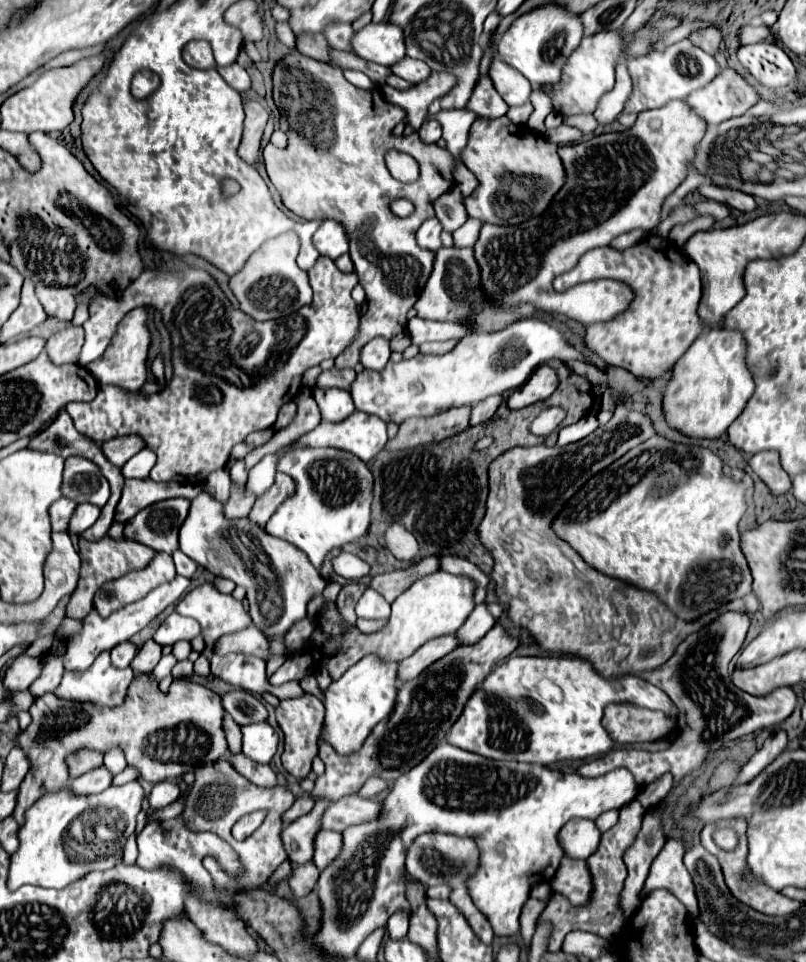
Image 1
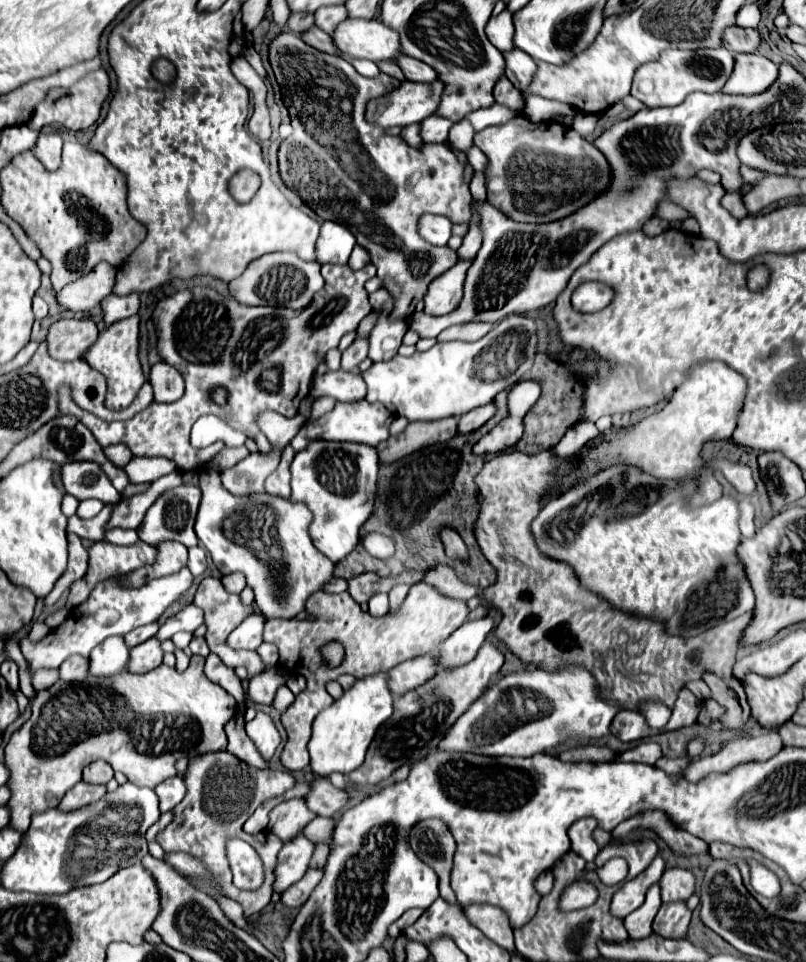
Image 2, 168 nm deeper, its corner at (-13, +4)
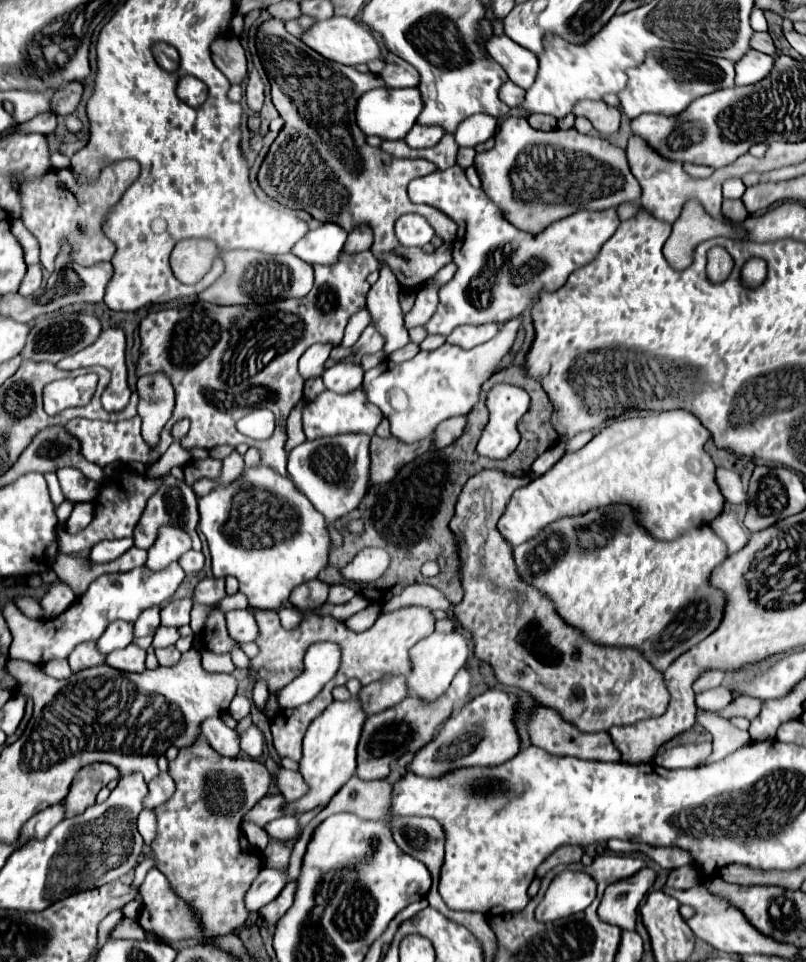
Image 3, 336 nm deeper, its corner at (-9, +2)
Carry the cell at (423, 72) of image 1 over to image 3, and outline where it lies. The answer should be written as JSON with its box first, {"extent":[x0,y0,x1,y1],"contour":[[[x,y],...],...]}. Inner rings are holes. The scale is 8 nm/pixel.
{"extent":[380,53,418,87],"contour":[[[392,53],[386,55],[386,67],[380,77],[386,87],[418,87],[418,71]]]}

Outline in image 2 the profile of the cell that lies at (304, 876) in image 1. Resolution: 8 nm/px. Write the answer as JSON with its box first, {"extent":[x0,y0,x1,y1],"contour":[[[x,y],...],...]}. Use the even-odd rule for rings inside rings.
{"extent":[280,869,322,909],"contour":[[[308,869],[306,875],[298,883],[290,885],[282,893],[282,899],[280,901],[284,903],[284,907],[290,907],[290,909],[302,907],[306,903],[306,899],[310,897],[310,891],[318,885],[320,879],[322,879],[322,869]]]}

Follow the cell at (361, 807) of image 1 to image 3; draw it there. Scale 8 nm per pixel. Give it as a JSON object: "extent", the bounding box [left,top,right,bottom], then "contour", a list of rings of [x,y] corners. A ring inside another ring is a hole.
{"extent":[276,769,308,801],"contour":[[[280,769],[278,777],[276,777],[276,785],[278,791],[288,799],[288,801],[296,801],[298,797],[304,797],[308,785],[304,783],[302,775],[296,771],[288,771],[288,769]]]}

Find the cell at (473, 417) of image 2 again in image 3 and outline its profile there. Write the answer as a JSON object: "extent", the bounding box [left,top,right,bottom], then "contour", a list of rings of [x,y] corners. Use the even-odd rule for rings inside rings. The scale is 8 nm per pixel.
{"extent":[434,417,466,449],"contour":[[[450,417],[450,419],[442,421],[434,433],[434,447],[442,449],[442,447],[454,443],[464,433],[464,429],[466,429],[466,417]]]}

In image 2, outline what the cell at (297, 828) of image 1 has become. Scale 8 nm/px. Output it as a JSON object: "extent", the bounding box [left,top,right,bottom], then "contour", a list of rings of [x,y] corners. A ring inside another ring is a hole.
{"extent":[274,835,314,893],"contour":[[[298,835],[290,843],[286,843],[278,853],[278,867],[274,869],[274,893],[286,891],[292,883],[302,879],[308,869],[310,857],[314,851],[314,843],[310,843],[304,835]]]}

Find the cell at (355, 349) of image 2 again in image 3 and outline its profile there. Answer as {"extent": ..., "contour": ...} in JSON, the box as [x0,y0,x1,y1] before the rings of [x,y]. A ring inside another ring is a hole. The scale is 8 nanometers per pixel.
{"extent":[352,325,384,357],"contour":[[[368,325],[364,329],[364,333],[360,335],[360,339],[352,345],[352,351],[354,351],[354,355],[362,357],[368,353],[378,353],[382,349],[382,345],[384,345],[384,339],[378,335],[378,331],[372,325]]]}

